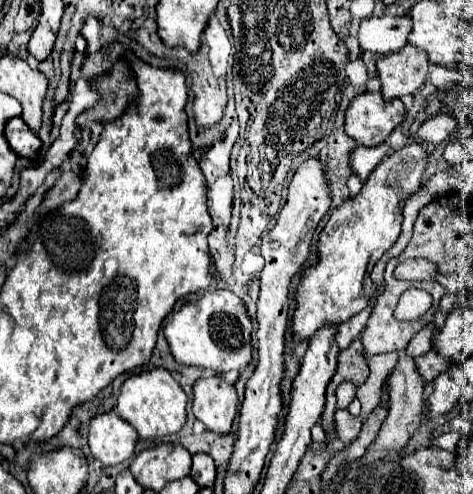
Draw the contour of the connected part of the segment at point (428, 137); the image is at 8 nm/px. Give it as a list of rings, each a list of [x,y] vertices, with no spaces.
[[[437,114],[427,118],[417,134],[409,136],[409,140],[421,142],[421,144],[439,144],[447,140],[457,130],[457,116],[455,114]]]

